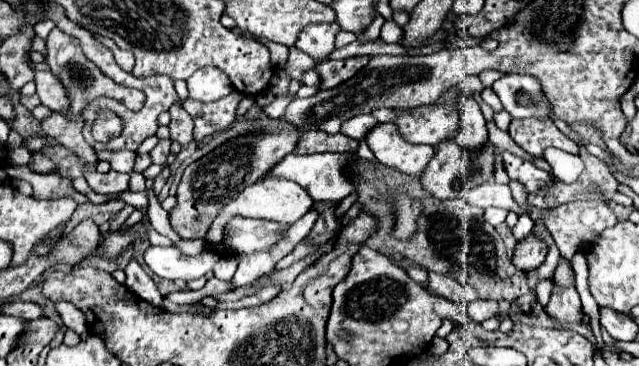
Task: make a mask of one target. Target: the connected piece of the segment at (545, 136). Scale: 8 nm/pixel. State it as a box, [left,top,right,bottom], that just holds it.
[507,118,579,158]

